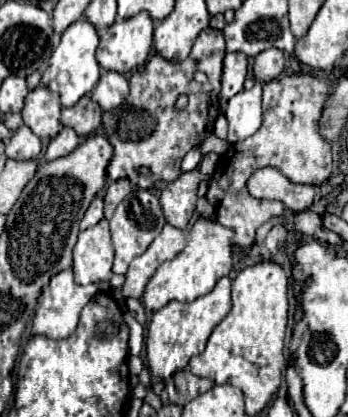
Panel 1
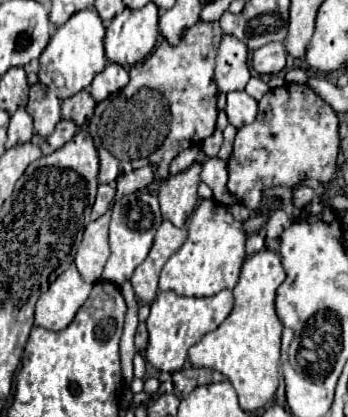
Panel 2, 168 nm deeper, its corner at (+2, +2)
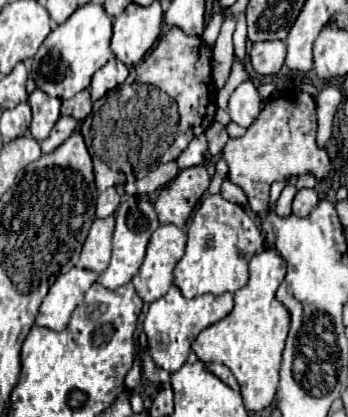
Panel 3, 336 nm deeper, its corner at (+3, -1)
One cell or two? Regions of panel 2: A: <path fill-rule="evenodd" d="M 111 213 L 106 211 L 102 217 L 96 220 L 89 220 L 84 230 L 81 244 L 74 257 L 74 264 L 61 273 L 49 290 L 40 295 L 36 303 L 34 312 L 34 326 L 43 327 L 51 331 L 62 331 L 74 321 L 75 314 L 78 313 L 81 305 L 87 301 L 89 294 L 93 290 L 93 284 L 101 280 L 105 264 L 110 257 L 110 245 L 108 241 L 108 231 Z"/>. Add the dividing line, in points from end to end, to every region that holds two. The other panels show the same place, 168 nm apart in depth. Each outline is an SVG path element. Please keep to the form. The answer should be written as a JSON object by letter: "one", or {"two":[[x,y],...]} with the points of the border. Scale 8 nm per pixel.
{"A":{"two":[[74,264],[78,273],[92,284]]}}

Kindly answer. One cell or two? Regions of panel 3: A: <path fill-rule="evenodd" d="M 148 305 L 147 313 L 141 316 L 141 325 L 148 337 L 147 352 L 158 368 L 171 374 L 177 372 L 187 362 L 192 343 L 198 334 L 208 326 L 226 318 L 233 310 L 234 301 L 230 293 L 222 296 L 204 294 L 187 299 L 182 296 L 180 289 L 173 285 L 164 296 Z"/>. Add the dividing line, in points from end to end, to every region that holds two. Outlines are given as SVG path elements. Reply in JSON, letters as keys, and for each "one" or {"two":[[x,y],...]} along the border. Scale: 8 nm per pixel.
{"A":"one"}

